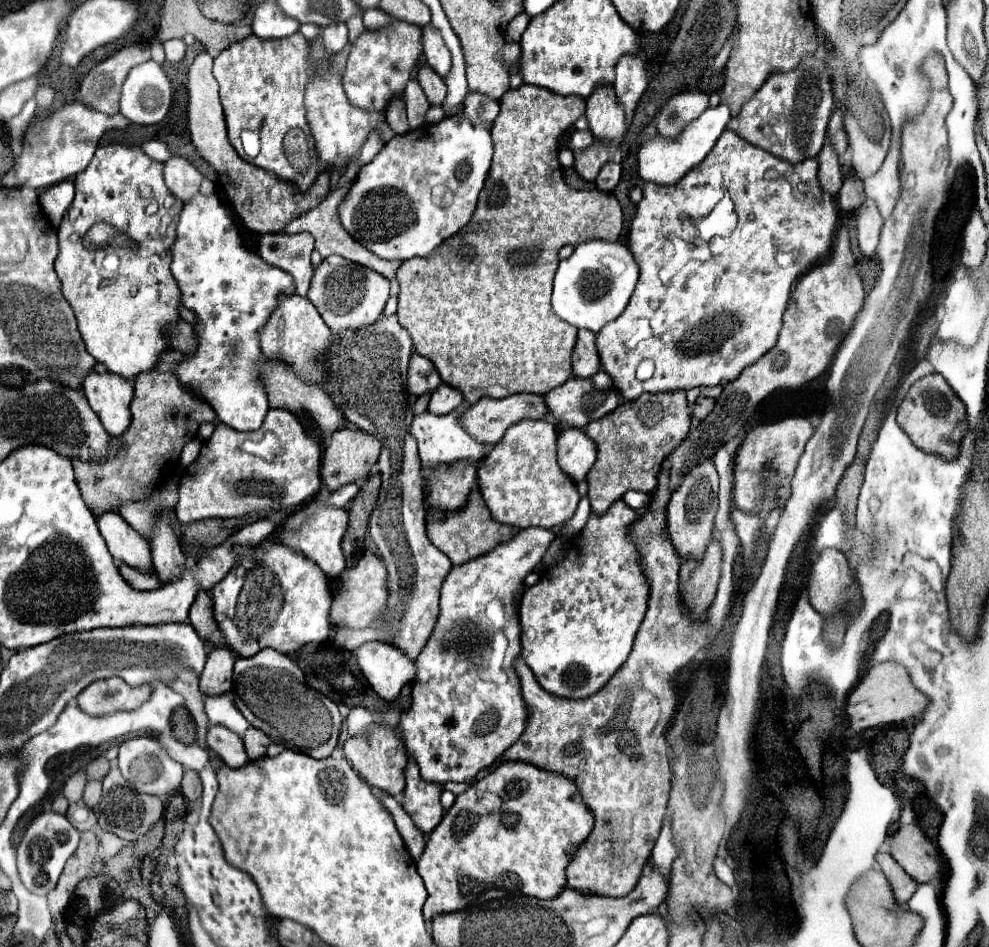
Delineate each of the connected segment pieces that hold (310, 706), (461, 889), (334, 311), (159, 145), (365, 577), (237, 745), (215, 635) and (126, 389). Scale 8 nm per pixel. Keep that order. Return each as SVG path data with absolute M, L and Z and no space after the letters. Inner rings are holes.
M264 649L252 659L238 659L234 667L234 701L246 721L264 731L274 743L310 755L314 759L326 759L338 747L342 713L338 705L316 689L308 687L300 667L284 653Z
M504 761L496 771L458 795L440 825L426 839L424 853L416 861L418 875L424 879L428 889L428 899L424 905L426 923L432 923L434 915L462 911L468 905L500 899L508 893L520 893L538 899L558 897L566 887L566 867L578 847L588 839L592 829L594 815L588 805L584 805L584 799L580 797L580 791L572 779L564 777L562 773L538 769L524 761ZM480 791L498 795L502 799L500 809L488 813L478 803Z
M332 255L316 267L312 285L308 291L308 299L314 303L326 325L332 329L332 333L340 333L344 329L362 329L366 325L372 325L378 321L378 317L384 311L384 305L390 295L390 281L386 277L380 277L376 271L356 265L340 255ZM342 279L342 299L334 291L334 281Z
M146 141L146 143L142 143L142 151L144 151L150 159L162 161L162 163L172 157L170 149L168 149L166 143L162 143L162 141Z
M366 551L364 557L354 567L344 569L344 573L338 579L344 581L344 587L332 599L330 621L334 627L362 629L380 617L380 611L386 607L388 591L386 591L386 565L376 557L376 553Z
M212 725L208 729L206 743L208 743L210 751L214 751L232 769L238 769L248 763L248 755L244 751L242 739L222 725Z
M200 591L196 601L190 607L190 623L196 629L196 633L212 643L220 641L220 633L212 615L212 601L206 595L206 591Z
M90 373L84 379L84 395L92 411L100 417L104 429L112 437L120 437L132 421L130 401L134 395L132 385L112 373Z

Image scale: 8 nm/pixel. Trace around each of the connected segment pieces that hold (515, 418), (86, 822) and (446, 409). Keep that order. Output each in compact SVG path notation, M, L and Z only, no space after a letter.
M520 393L520 395L510 395L506 399L490 399L490 397L480 399L476 405L466 409L466 413L462 417L462 423L472 437L476 437L478 441L494 445L504 437L504 433L510 425L514 425L522 419L544 419L546 415L548 415L548 407L546 407L544 395Z
M78 801L78 803L72 803L68 813L66 813L68 821L78 829L78 831L88 831L88 829L94 829L96 823L98 823L98 817L96 813L84 803L84 801Z
M440 385L432 397L430 397L430 403L428 403L428 411L430 413L436 413L436 415L448 415L450 411L454 411L458 405L462 403L462 395L448 387L448 385Z

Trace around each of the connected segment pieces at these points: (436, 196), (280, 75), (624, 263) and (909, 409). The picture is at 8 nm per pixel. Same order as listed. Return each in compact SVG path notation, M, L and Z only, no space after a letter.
M468 93L464 101L464 113L454 117L444 117L436 125L422 125L406 135L390 139L382 153L378 153L370 163L362 165L352 183L348 195L344 197L338 213L344 229L366 249L376 253L382 259L412 259L424 257L436 249L444 239L456 235L472 217L478 201L478 193L484 187L484 181L492 163L492 137L482 123L494 121L498 117L498 101L480 95Z
M300 33L266 41L250 35L224 49L214 59L214 77L220 85L220 101L232 147L242 159L274 173L282 181L294 183L298 191L308 191L324 171L322 161L314 161L306 173L298 173L288 163L282 149L282 139L290 129L300 127L304 133L310 133L304 109L304 89L312 75L314 67L310 63L310 45Z
M590 239L576 245L574 253L560 261L554 277L552 307L554 313L578 329L598 333L606 323L614 321L628 305L638 281L638 265L632 251L620 241Z
M936 373L926 375L910 387L908 395L900 403L898 425L906 431L906 435L910 437L910 441L918 449L922 449L930 455L938 455L942 459L952 461L952 459L958 457L962 437L968 431L966 407L956 397L956 393L952 391L952 387L946 383L946 379L942 375L936 375Z

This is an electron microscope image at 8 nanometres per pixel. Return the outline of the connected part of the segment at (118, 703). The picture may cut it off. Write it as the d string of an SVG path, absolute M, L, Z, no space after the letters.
M112 677L88 685L76 697L76 701L90 715L110 715L116 711L138 709L144 701L148 701L150 693L152 687L148 683L140 687L132 687L124 679Z

